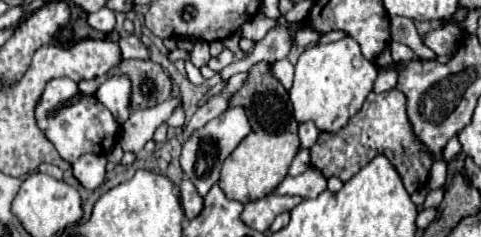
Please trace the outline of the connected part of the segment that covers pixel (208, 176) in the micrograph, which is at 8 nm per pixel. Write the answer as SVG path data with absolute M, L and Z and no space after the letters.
M232 106L224 114L220 114L216 120L210 120L208 124L204 124L204 128L198 128L196 132L192 132L192 136L182 144L182 154L180 154L182 170L194 182L200 196L204 196L210 190L210 186L218 182L222 162L236 150L236 146L250 132L252 132L252 128L250 128L246 110L240 106Z

